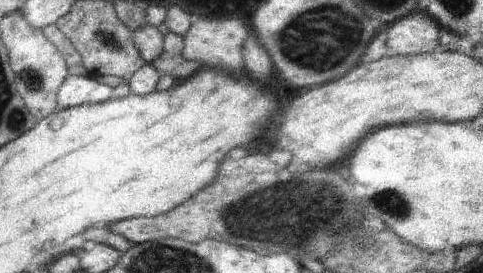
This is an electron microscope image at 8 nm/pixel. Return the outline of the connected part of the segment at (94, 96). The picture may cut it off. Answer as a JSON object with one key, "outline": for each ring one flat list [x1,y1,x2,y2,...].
{"outline":[[68,75,59,88,59,109,83,104,106,102,112,98,112,87,96,81,94,75,86,77]]}

